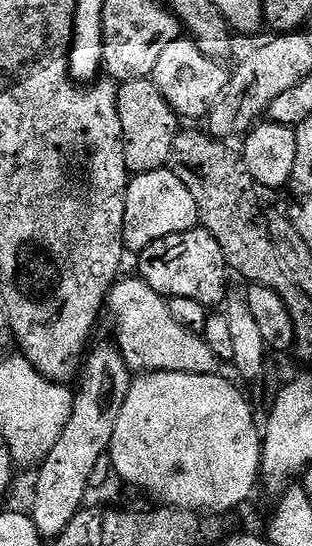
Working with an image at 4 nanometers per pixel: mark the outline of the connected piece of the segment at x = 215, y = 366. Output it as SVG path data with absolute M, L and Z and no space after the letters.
M138 276L120 277L119 281L111 288L105 303L106 309L111 310L115 317L115 334L119 337L117 349L123 353L123 359L127 365L135 372L150 372L153 370L165 370L167 372L185 372L186 374L219 374L221 363L217 356L213 354L213 348L205 344L205 340L200 335L189 332L169 316L167 299L162 298L149 284L145 284Z

